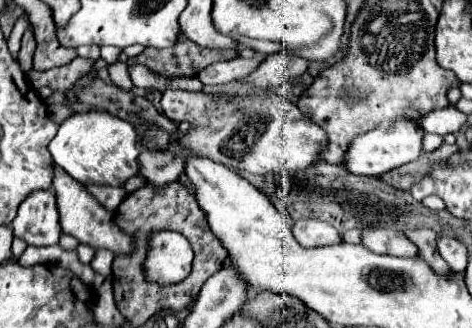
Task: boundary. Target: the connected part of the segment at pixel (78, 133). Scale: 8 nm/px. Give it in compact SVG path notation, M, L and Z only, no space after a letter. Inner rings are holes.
M104 109L72 113L58 127L56 137L48 145L52 161L82 185L124 185L140 169L138 165L138 133L132 123L110 115Z

